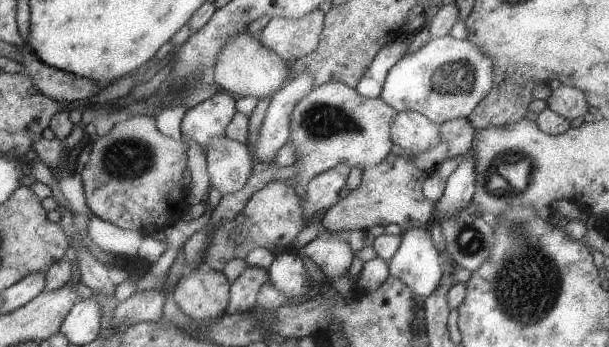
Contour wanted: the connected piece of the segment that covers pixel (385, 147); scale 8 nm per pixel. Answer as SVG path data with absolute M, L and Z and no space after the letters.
M341 82L324 83L298 100L298 104L292 108L288 138L288 142L296 146L294 164L298 174L293 184L297 194L303 196L311 178L340 162L346 162L351 168L364 169L384 161L391 152L391 127L397 116L398 111L388 101L381 97L364 98L354 87Z

